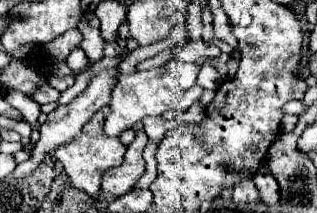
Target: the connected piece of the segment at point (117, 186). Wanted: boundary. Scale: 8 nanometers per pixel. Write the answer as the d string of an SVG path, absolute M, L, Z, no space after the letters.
M144 130L136 132L134 142L126 150L122 166L106 170L106 174L102 176L102 190L110 192L114 196L122 196L122 194L130 192L138 184L138 180L144 174L142 150L144 150L146 144L148 144L148 136L144 134Z

